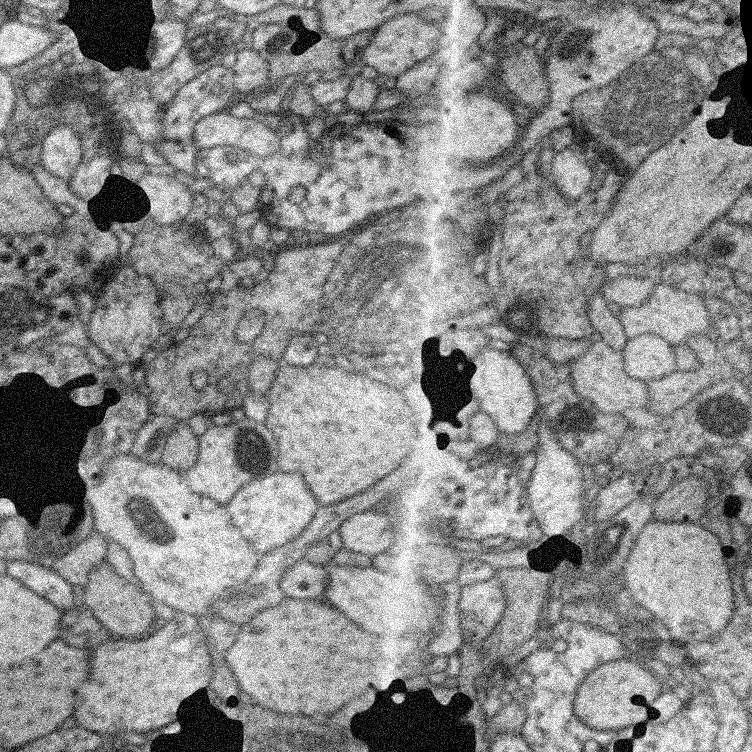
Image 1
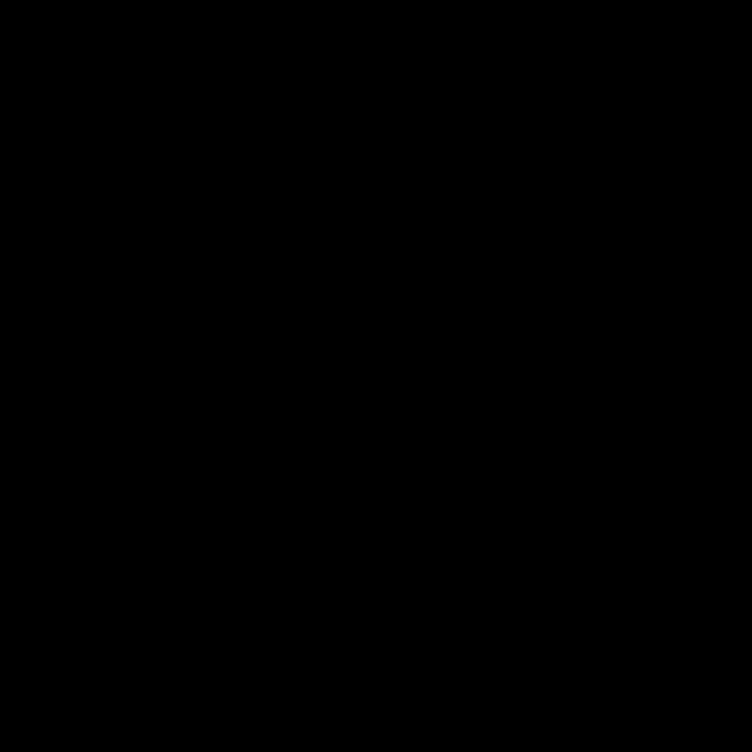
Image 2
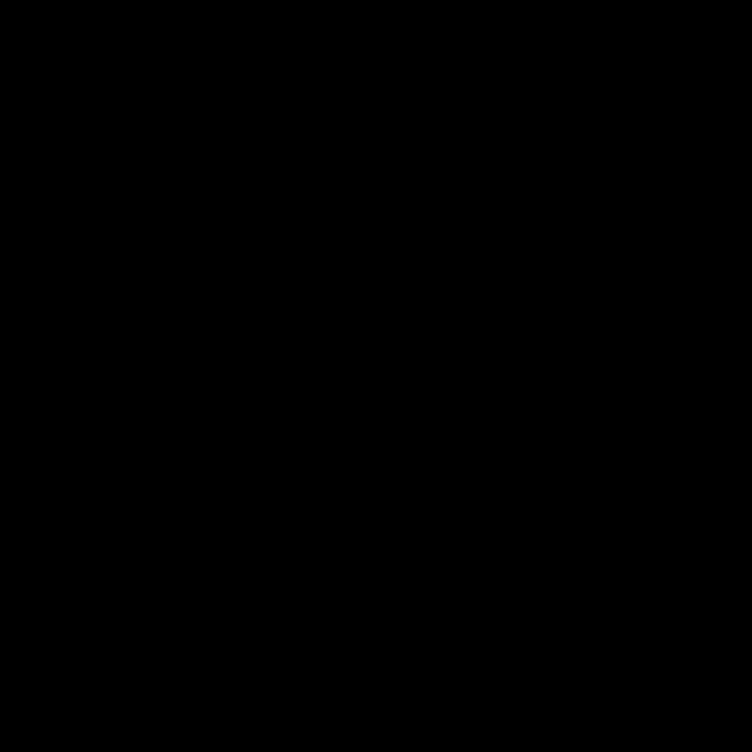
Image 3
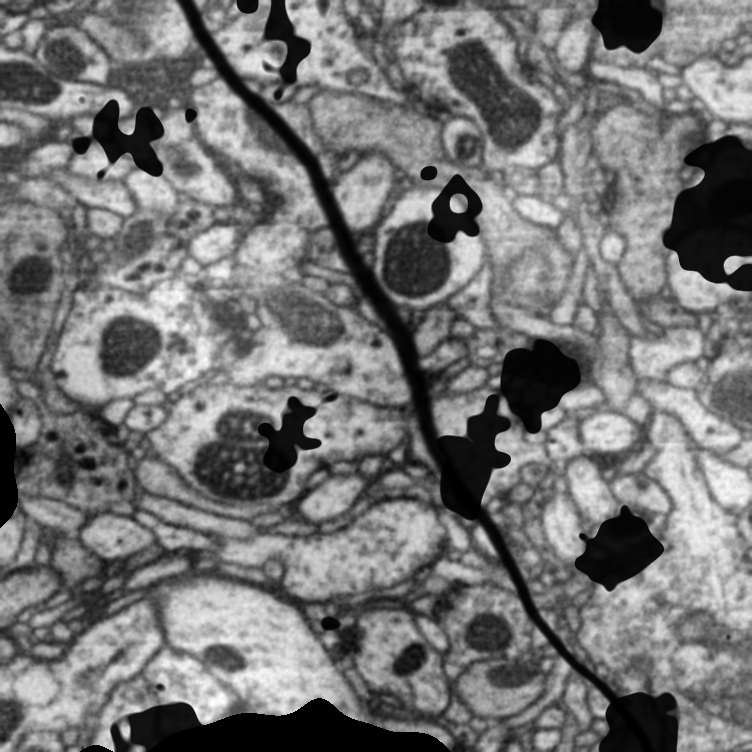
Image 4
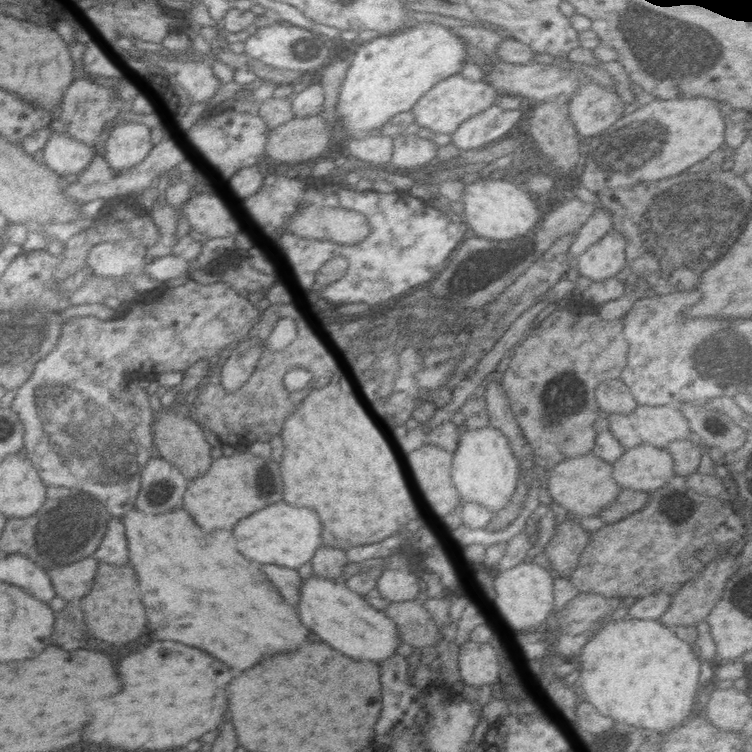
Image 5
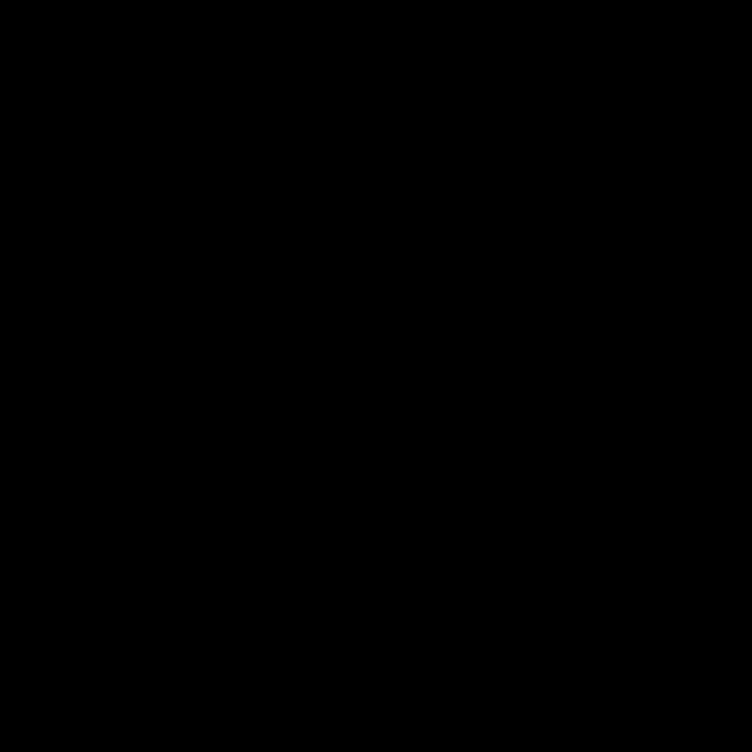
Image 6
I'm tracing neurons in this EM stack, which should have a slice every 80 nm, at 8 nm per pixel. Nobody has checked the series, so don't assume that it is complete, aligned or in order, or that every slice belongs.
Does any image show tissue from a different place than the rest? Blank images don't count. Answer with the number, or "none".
4

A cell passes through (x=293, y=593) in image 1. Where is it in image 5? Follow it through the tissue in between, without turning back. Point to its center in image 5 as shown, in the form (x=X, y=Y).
(x=288, y=581)

